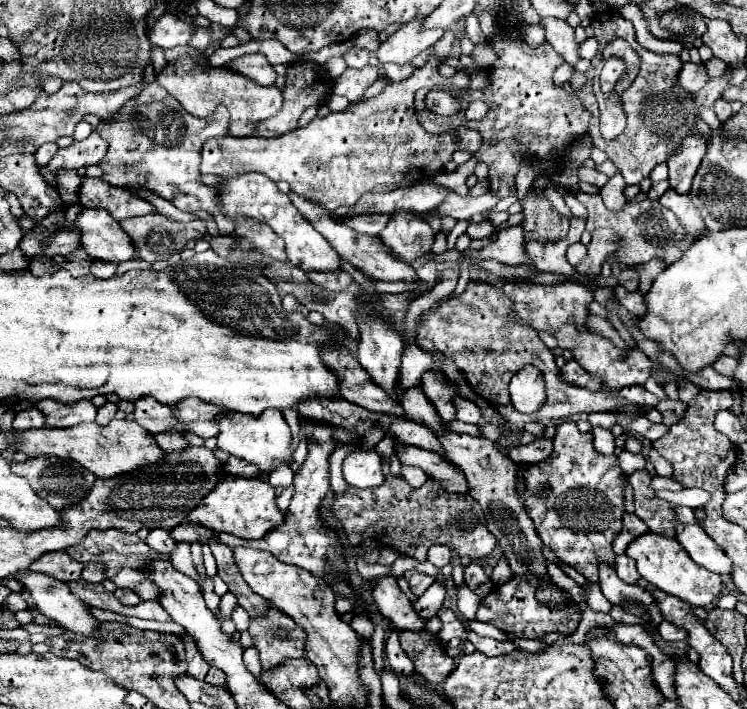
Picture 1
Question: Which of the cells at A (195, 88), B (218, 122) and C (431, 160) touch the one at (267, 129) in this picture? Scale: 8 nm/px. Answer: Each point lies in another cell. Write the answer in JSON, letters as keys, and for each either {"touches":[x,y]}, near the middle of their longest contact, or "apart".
{"A":{"touches":[273,115]},"B":"apart","C":{"touches":[288,131]}}

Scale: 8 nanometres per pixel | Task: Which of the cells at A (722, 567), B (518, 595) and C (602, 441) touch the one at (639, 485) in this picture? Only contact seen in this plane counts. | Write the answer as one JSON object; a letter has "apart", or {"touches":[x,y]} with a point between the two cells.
{"A":{"touches":[675,530]},"B":"apart","C":"apart"}

